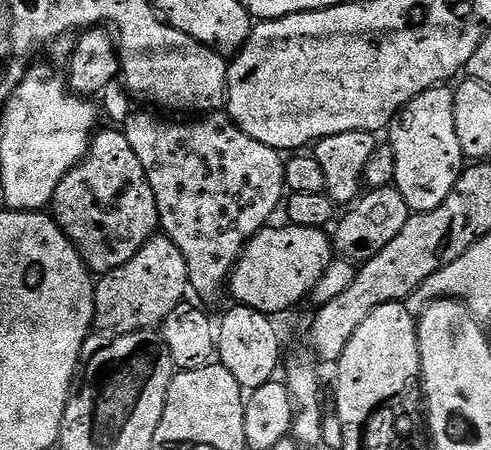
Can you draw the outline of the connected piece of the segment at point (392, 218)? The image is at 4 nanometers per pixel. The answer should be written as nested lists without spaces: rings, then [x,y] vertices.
[[[394,186],[367,190],[344,213],[347,215],[344,218],[342,215],[334,223],[334,253],[340,259],[347,259],[354,264],[369,261],[373,256],[377,256],[377,252],[381,252],[381,248],[386,248],[400,234],[401,228],[405,228],[405,224],[411,219],[412,213],[413,211],[405,204],[405,196],[401,196],[401,192],[396,190]]]

